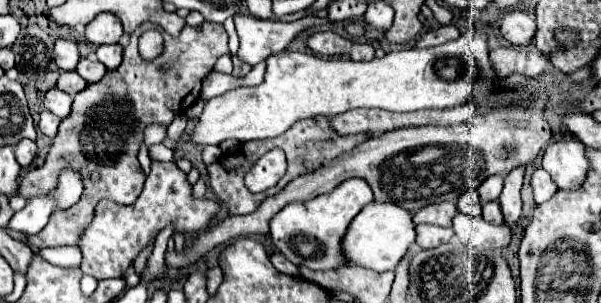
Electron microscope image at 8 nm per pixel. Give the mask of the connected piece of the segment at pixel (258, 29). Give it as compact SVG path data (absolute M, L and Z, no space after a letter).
M235 16L235 28L241 40L241 48L237 58L255 66L263 62L267 56L281 52L295 35L307 27L321 27L332 24L326 18L307 16L294 22L279 20L259 20L253 16Z

